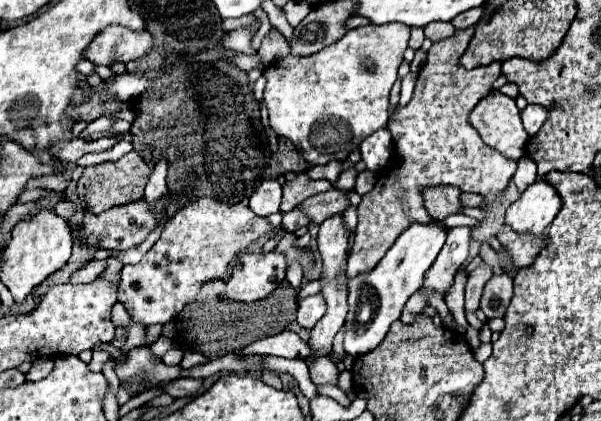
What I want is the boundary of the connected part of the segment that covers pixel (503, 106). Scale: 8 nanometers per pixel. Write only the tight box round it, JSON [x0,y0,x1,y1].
[470,91,528,159]

